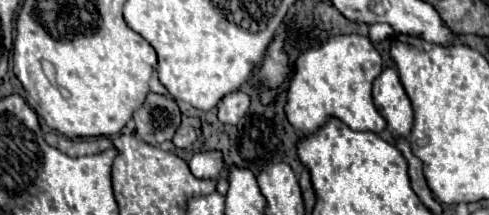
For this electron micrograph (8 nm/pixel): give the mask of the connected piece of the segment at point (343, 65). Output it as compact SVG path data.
M330 36L322 40L318 48L308 48L296 58L296 74L288 86L288 100L286 100L286 116L288 122L300 130L302 134L314 134L320 130L330 118L338 118L352 130L360 132L376 132L380 134L386 128L386 120L376 110L372 102L372 82L382 72L382 58L368 36Z

